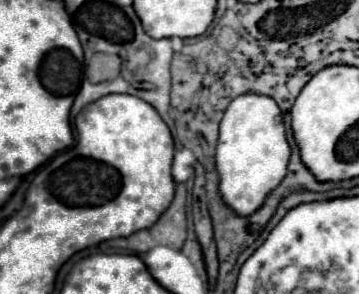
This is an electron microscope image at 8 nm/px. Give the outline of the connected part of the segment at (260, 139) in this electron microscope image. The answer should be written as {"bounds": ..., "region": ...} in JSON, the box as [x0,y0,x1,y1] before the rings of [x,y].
{"bounds":[215,93,291,217],"region":[[[245,93],[235,97],[223,119],[215,149],[215,167],[219,173],[219,195],[239,215],[249,217],[265,203],[265,197],[283,181],[287,173],[291,147],[285,137],[283,113],[271,97]]]}

